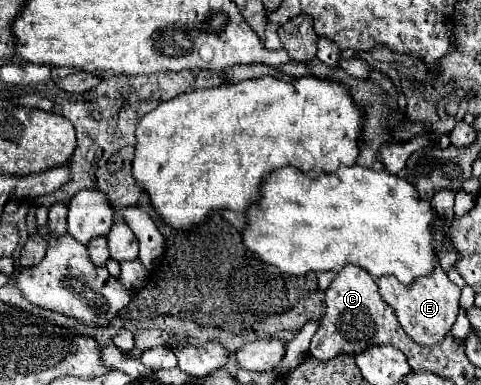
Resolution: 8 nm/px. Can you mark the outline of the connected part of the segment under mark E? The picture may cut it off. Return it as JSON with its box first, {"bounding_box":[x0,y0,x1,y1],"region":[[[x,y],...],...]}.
{"bounding_box":[378,262,460,345],"region":[[[439,262],[435,263],[434,273],[430,277],[422,277],[414,285],[402,285],[394,277],[380,277],[378,281],[380,287],[380,297],[384,303],[388,303],[402,329],[418,343],[418,345],[434,345],[440,343],[452,329],[458,313],[460,313],[460,287],[454,285],[448,277],[448,272],[444,270]]]}

